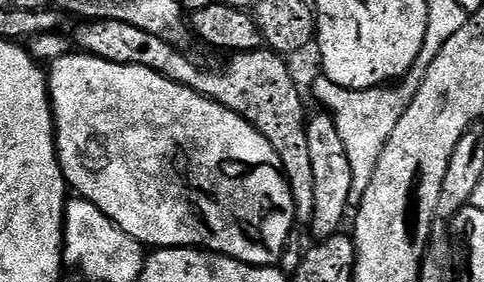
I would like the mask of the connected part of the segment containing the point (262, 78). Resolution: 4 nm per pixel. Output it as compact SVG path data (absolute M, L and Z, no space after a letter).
M105 18L83 20L75 30L75 42L85 54L95 54L113 64L144 66L233 112L237 112L277 152L283 165L283 175L291 186L295 201L295 221L310 223L313 216L313 163L309 161L309 140L307 139L307 118L303 114L303 98L295 87L295 78L284 59L274 51L264 48L231 54L224 66L202 66L190 58L180 47L169 44L128 22Z

